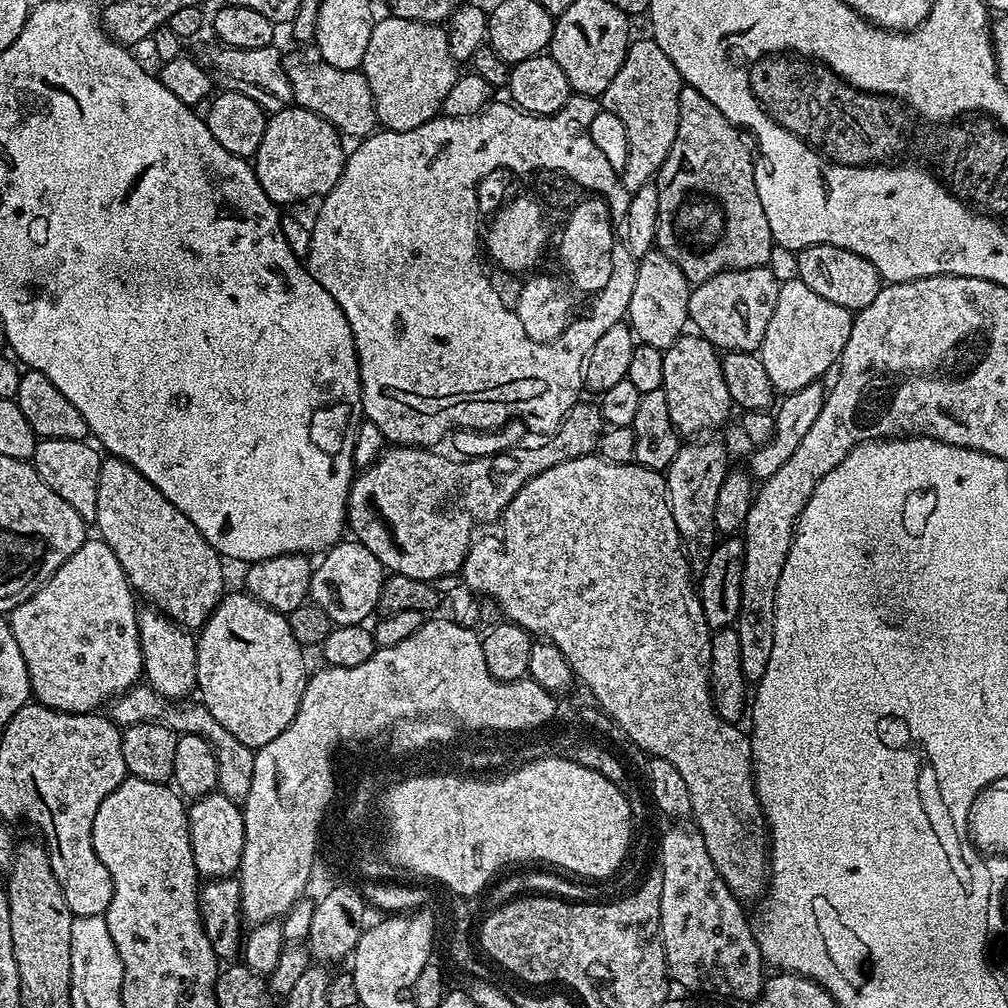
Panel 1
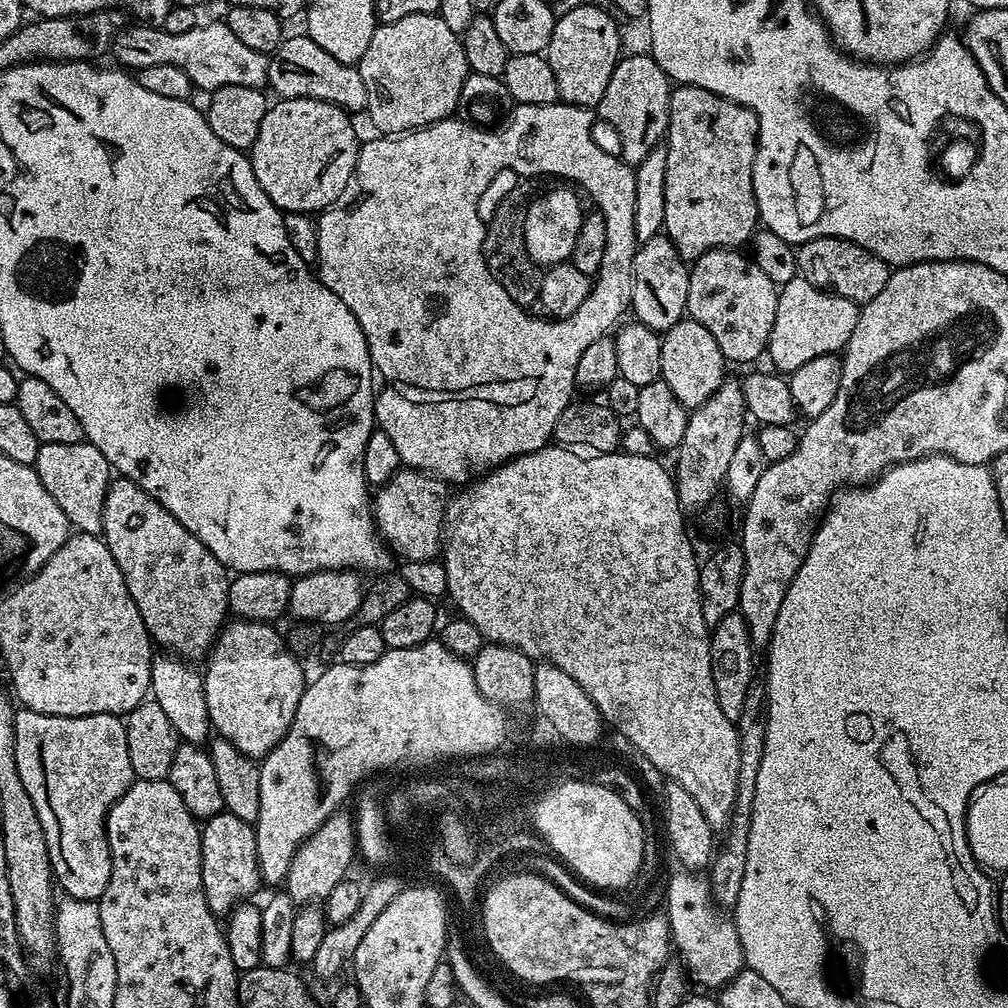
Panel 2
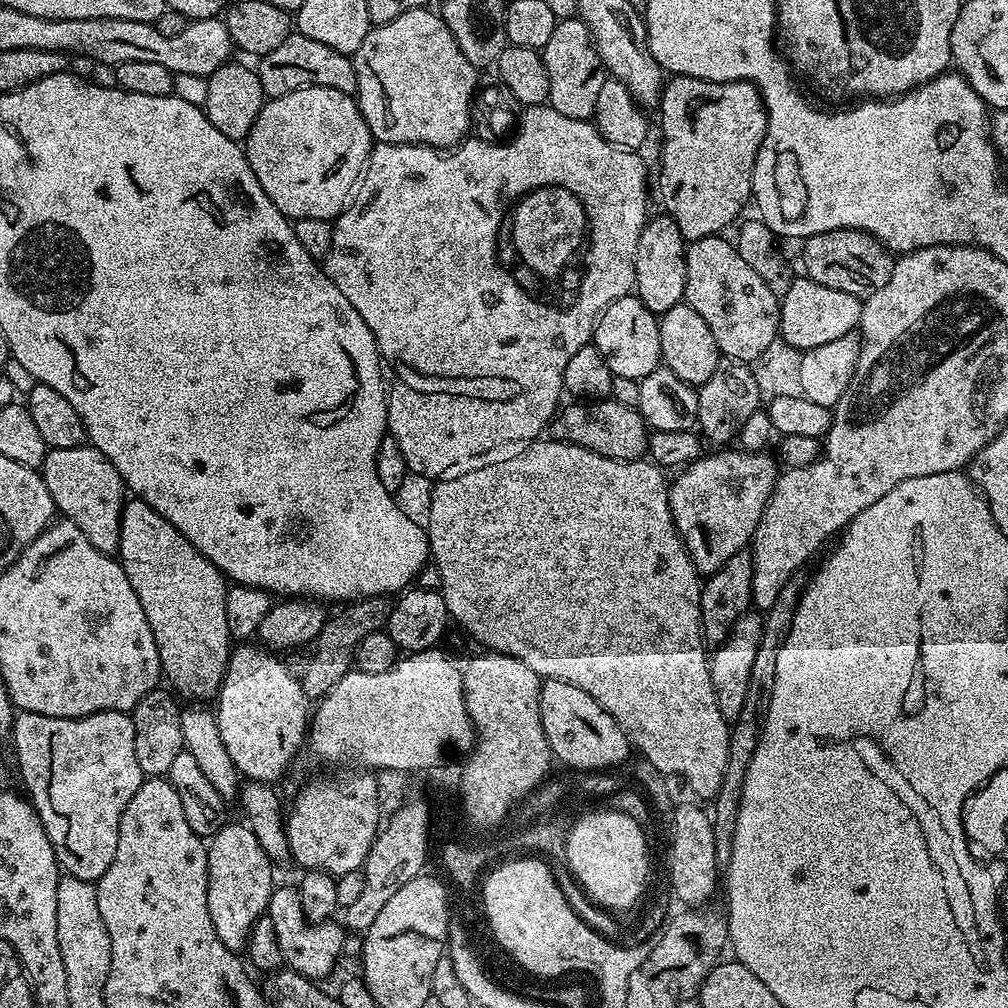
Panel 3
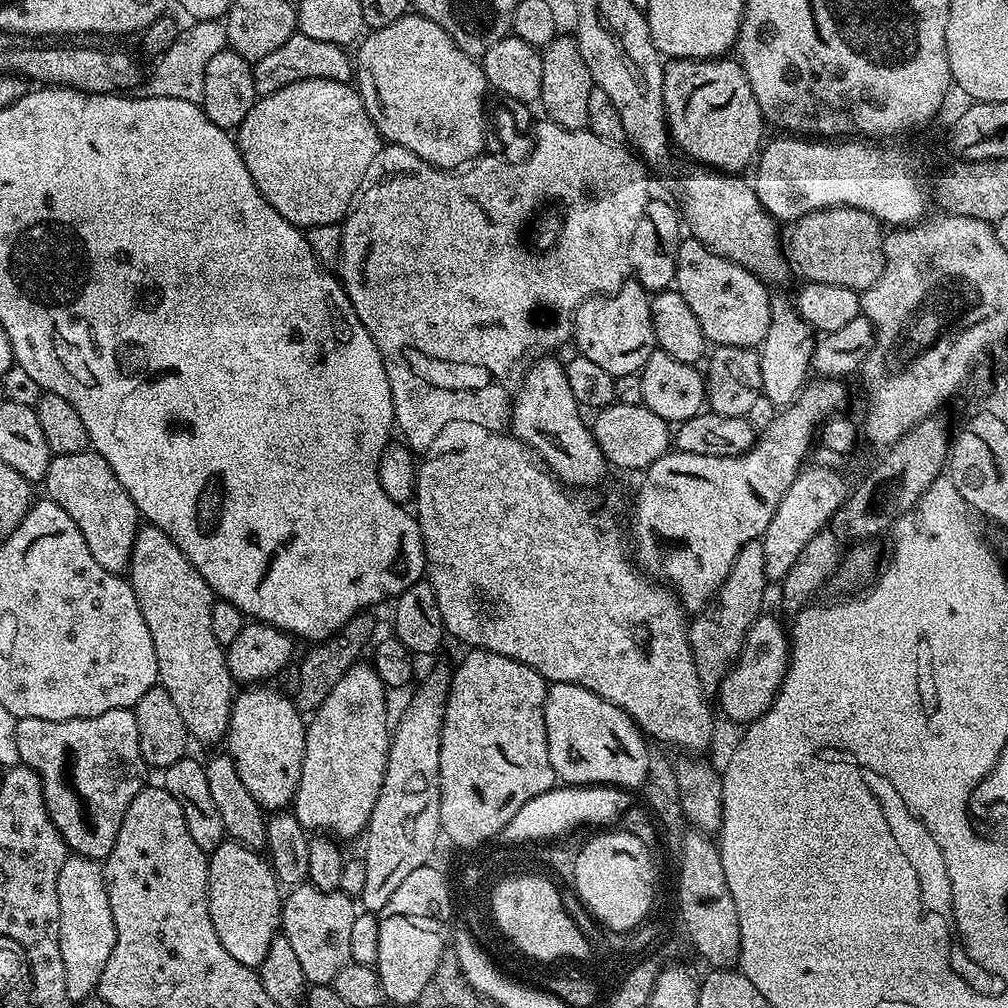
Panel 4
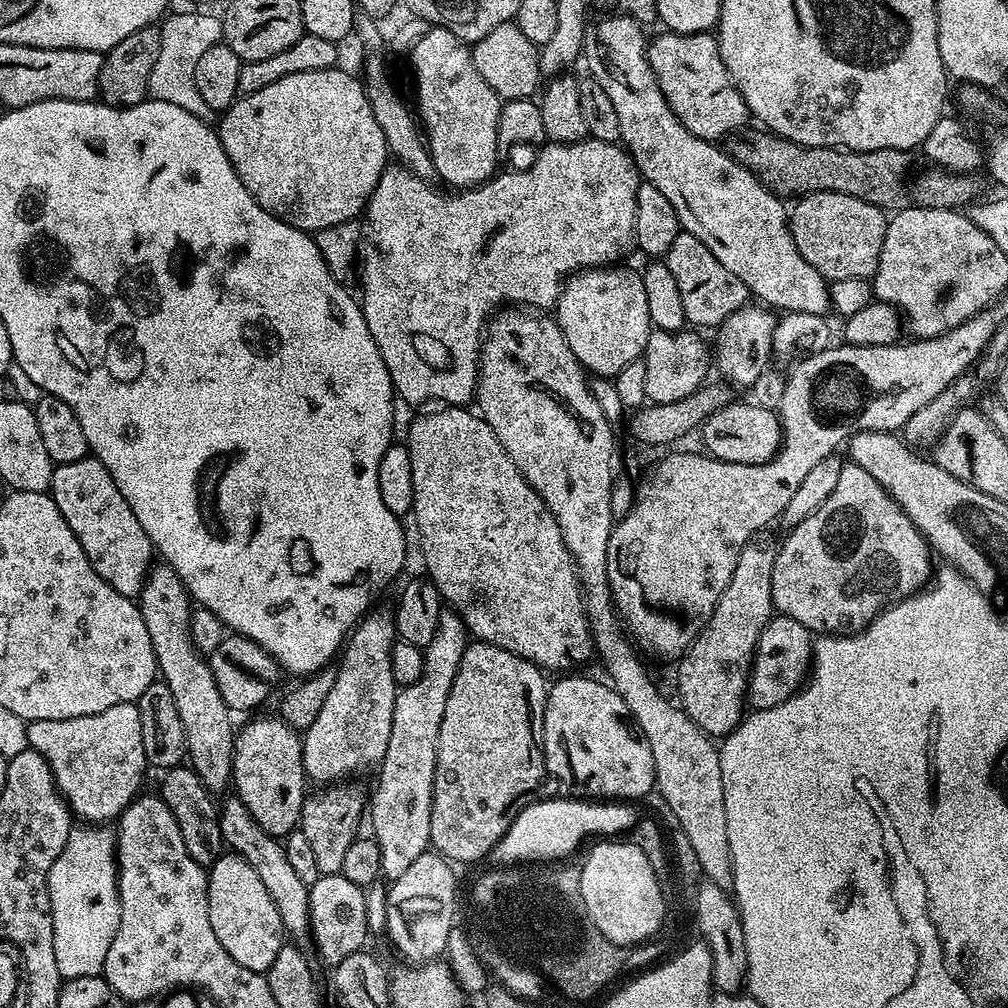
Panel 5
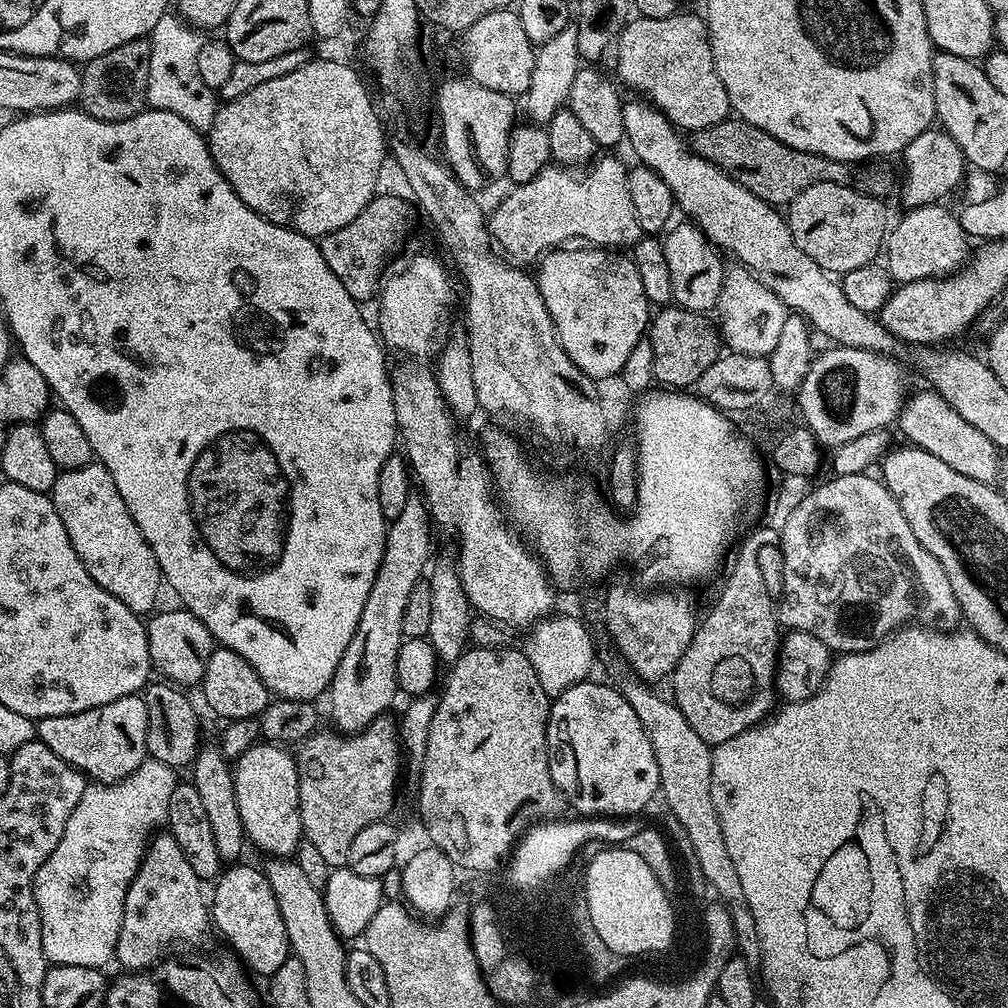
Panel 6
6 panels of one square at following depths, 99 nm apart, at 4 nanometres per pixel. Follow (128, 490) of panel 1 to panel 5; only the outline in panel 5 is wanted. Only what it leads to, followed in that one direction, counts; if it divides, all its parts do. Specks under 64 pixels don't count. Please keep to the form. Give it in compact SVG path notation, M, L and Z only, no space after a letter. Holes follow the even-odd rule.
M160 562L149 571L138 603L142 622L146 622L146 630L154 646L162 683L168 687L170 694L174 694L174 706L178 706L178 718L182 718L182 730L186 730L187 763L196 771L198 778L202 778L202 786L206 786L208 792L227 793L232 784L232 759L237 734L237 729L232 728L234 713L222 700L222 694L218 694L218 682L214 682L208 661L192 641L190 622L194 604L188 590L176 571Z

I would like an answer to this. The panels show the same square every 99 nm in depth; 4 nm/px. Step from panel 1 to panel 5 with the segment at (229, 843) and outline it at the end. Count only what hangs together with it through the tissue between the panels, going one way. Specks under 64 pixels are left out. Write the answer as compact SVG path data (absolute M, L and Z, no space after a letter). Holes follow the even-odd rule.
M239 854L220 855L207 873L210 927L218 942L222 942L226 954L230 954L238 966L266 974L278 950L282 950L286 943L284 923L278 914L278 906L274 906L274 898L270 898L266 885L258 879L258 873L252 869L250 862L243 860Z

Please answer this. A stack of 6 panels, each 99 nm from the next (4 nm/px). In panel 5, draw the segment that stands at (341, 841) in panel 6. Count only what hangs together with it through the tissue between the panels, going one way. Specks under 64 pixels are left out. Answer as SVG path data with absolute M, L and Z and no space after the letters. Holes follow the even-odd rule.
M337 782L331 786L321 787L316 793L309 795L300 811L298 831L306 834L314 853L314 862L318 862L321 876L335 876L342 870L342 862L346 859L346 850L358 838L356 832L360 828L360 819L366 816L366 792L356 785L356 782Z

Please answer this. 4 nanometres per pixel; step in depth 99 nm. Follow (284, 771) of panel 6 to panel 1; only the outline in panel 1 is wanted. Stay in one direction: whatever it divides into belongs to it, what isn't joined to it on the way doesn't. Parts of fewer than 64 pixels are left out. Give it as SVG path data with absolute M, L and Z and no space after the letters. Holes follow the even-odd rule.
M229 591L220 601L220 605L208 615L204 627L199 629L196 636L196 686L199 703L204 704L206 710L210 710L210 714L214 714L214 718L218 718L218 722L222 722L222 726L226 726L226 730L230 730L230 734L234 734L234 738L238 738L238 742L246 742L246 746L255 750L266 746L266 742L274 742L274 738L278 738L278 734L282 734L282 730L286 730L290 726L294 714L298 714L298 706L302 702L304 688L308 685L309 673L304 672L305 649L300 646L299 642L295 640L294 634L291 633L287 615L275 612L270 606L258 602L249 596L247 591L239 591Z

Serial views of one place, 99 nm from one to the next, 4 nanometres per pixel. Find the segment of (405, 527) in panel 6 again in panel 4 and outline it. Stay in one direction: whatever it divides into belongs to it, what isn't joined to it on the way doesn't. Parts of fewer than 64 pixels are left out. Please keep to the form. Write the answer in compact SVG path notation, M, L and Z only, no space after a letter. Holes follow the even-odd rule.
M358 662L346 670L342 678L338 678L338 686L330 690L326 702L322 702L322 706L311 713L304 730L302 774L298 778L296 796L290 805L300 825L309 833L327 834L344 841L351 836L359 837L367 829L374 802L378 802L378 790L382 790L382 778L386 774L388 761L390 720L388 724L388 700L384 695L386 689L382 678L378 678L371 663Z

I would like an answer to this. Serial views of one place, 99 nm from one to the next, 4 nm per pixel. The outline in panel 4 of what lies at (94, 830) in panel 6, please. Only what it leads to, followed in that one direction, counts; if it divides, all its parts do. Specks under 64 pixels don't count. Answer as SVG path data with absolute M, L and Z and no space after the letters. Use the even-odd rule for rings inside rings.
M75 854L69 855L67 862L58 874L56 889L58 890L58 910L60 911L62 966L66 970L66 994L70 994L70 998L74 1001L83 1002L96 992L98 982L102 978L102 970L106 970L110 950L114 950L114 942L116 941L114 914L110 910L110 898L106 898L104 869L101 861Z

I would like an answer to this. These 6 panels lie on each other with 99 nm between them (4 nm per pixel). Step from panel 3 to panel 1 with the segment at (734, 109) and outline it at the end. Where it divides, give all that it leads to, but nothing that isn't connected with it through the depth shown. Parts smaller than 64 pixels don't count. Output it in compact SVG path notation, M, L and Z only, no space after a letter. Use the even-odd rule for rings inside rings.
M681 87L678 98L678 134L654 184L660 211L657 216L655 247L666 254L666 258L670 258L678 270L682 270L692 286L730 270L765 267L774 247L770 222L766 222L766 210L762 210L762 202L758 198L754 152L751 147L748 149L744 145L740 135L741 129L731 124L726 114L714 106L714 102L706 102L698 90ZM696 196L709 196L710 199L717 200L724 207L724 212L688 212L688 204L694 203Z

